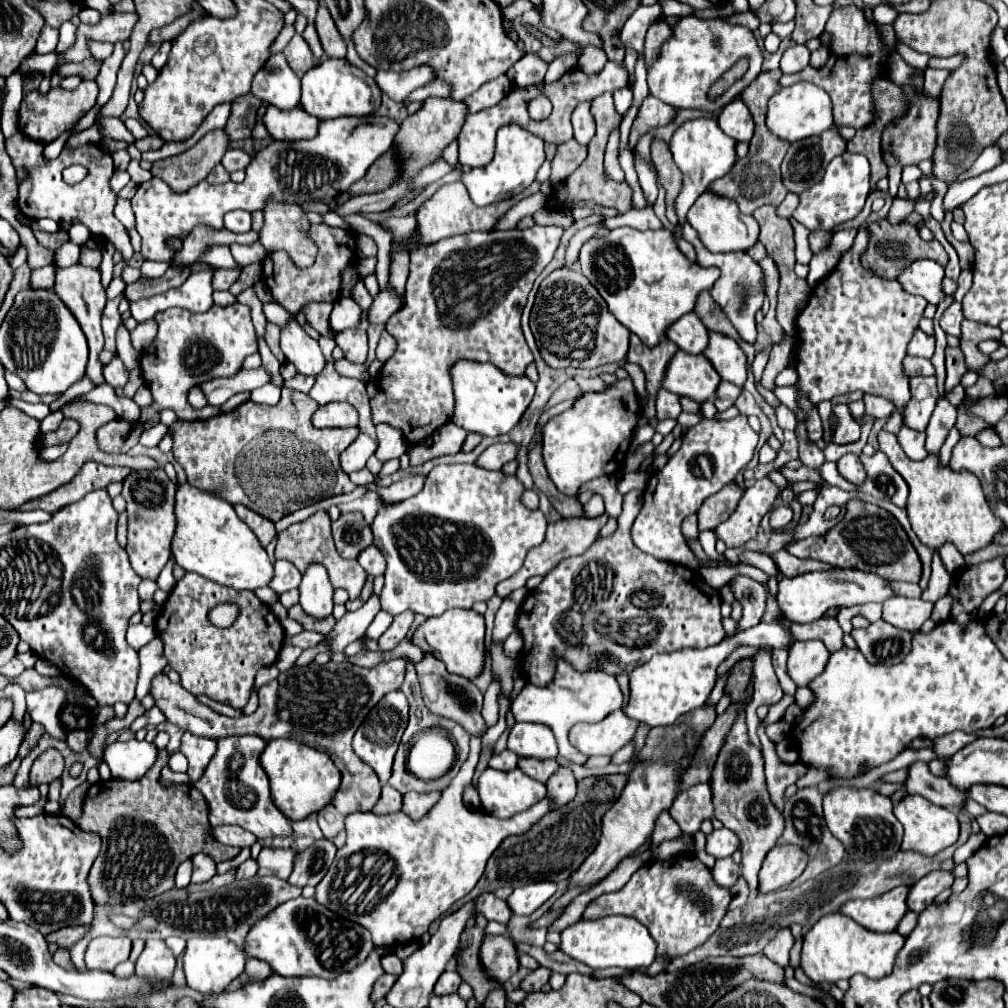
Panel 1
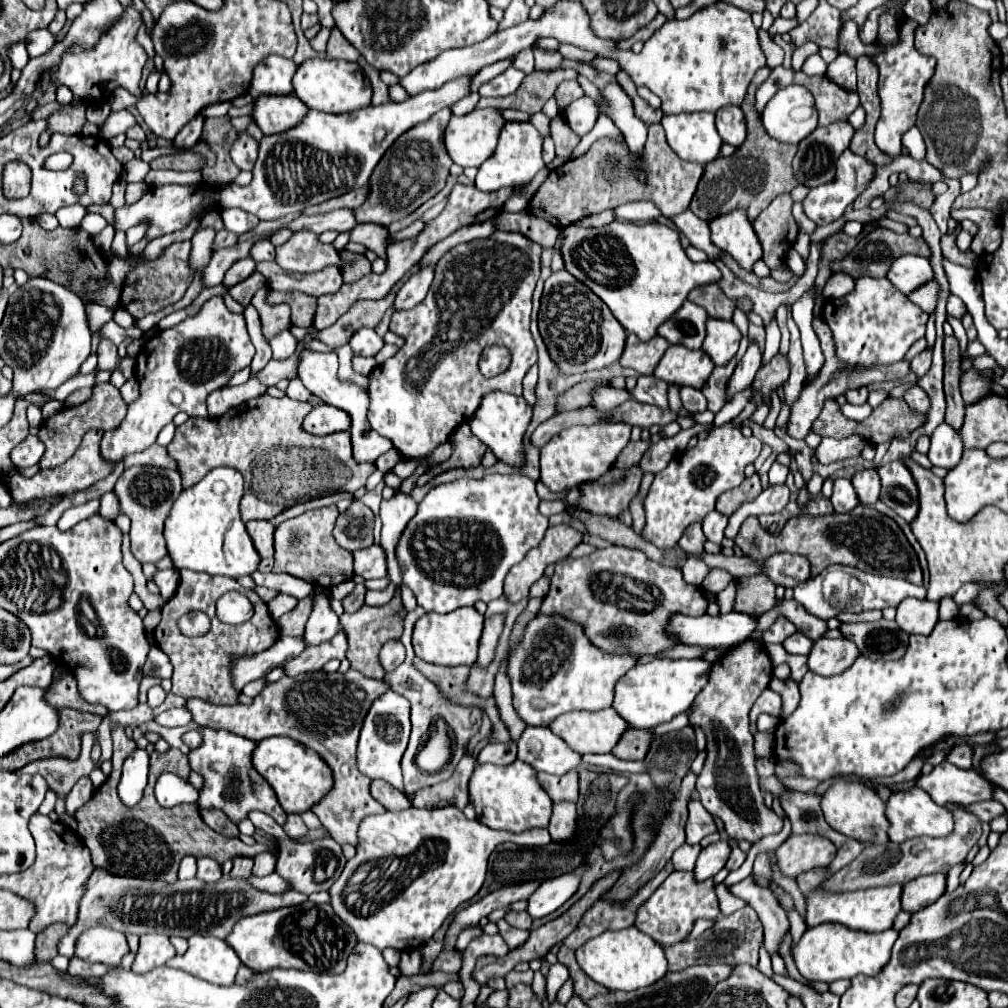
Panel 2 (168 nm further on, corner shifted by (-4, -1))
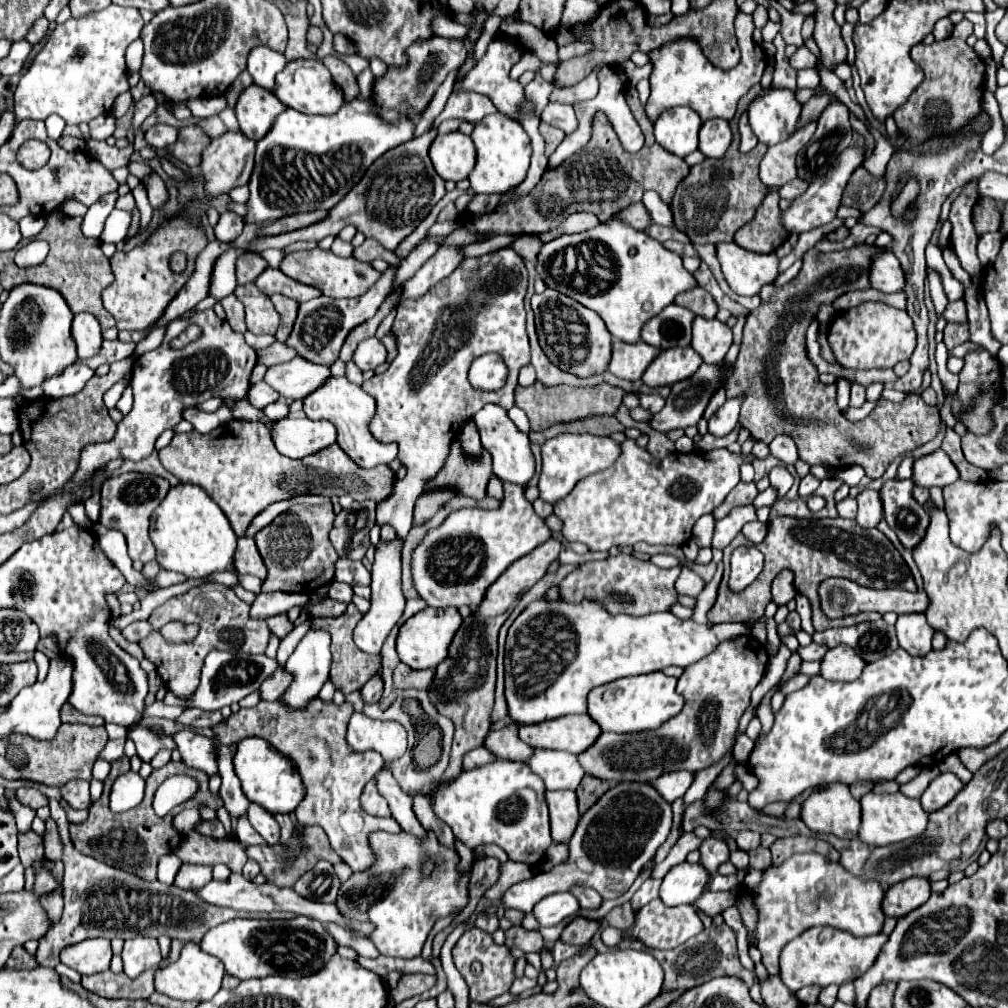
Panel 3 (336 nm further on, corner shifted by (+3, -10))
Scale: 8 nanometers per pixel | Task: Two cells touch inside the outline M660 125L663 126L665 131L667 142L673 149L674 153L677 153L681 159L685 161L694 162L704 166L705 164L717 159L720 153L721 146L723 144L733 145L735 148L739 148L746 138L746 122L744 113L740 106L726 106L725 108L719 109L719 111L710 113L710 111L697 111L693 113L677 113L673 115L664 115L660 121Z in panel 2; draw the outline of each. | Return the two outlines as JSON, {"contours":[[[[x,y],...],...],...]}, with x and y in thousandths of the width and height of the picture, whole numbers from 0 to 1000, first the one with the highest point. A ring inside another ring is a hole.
{"contours":[[[[720,105],[709,115],[709,126],[718,143],[733,147],[740,137],[740,121],[734,105]]],[[[704,110],[659,114],[655,120],[662,141],[676,158],[698,165],[711,158],[717,139]]]]}

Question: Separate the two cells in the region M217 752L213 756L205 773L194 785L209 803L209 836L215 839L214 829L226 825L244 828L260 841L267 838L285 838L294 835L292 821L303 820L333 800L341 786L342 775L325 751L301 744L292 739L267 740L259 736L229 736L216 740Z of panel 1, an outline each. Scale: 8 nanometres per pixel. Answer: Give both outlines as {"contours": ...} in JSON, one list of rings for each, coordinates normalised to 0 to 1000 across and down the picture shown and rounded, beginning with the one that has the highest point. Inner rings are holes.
{"contours":[[[[239,729],[216,733],[214,738],[214,750],[211,750],[203,767],[192,779],[207,797],[207,829],[213,832],[212,822],[224,818],[242,821],[257,834],[292,828],[290,814],[271,797],[268,774],[259,759],[259,748],[265,741],[265,734],[257,730]]],[[[272,733],[265,737],[259,748],[259,759],[268,774],[271,797],[288,814],[315,807],[330,794],[338,780],[338,766],[324,746],[290,733]]]]}

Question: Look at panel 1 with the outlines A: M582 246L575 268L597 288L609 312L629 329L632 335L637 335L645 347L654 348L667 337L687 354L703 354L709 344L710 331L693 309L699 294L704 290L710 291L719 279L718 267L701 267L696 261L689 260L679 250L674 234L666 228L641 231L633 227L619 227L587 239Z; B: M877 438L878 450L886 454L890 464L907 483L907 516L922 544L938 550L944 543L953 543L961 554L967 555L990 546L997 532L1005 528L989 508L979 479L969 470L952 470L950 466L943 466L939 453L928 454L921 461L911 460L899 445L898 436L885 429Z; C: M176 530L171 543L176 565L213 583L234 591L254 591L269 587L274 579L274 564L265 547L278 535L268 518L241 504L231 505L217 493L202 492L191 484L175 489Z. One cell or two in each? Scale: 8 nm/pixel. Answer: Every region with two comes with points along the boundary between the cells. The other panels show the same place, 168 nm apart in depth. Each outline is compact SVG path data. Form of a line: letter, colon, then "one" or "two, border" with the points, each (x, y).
A: two, border (692, 311), (679, 317), (666, 330), (666, 336)
B: one
C: two, border (234, 505), (235, 514), (253, 532), (264, 547)

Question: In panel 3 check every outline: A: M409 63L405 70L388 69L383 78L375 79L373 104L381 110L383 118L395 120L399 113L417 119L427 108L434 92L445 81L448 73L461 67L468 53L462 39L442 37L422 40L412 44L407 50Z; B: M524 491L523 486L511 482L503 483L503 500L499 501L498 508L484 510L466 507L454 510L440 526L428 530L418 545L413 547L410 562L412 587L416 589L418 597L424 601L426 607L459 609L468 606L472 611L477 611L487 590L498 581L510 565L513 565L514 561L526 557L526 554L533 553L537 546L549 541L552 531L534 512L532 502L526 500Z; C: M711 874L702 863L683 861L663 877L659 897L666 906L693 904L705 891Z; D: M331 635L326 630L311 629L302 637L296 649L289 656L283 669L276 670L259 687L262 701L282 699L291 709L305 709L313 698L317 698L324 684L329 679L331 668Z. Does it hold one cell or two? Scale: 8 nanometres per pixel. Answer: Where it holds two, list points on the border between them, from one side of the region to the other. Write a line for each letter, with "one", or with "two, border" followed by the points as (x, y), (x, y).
A: one
B: one
C: one
D: two, border (283, 668), (290, 673), (291, 680), (282, 692), (281, 698)

